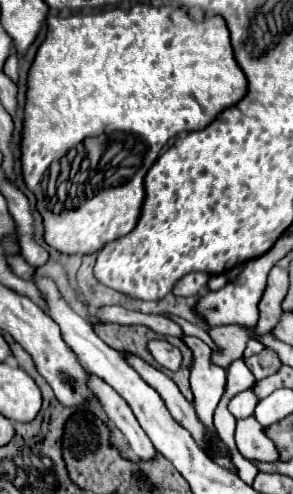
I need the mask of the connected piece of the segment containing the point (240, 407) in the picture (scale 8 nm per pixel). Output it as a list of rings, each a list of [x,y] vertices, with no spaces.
[[[249,389],[249,391],[243,391],[243,393],[235,395],[229,401],[229,411],[235,415],[235,419],[241,419],[241,417],[253,415],[255,405],[257,405],[257,397],[255,397],[253,389]]]

